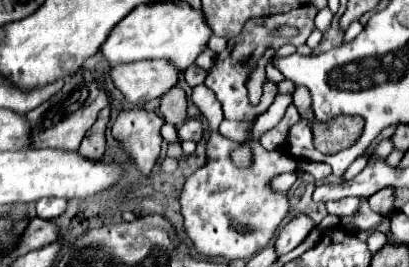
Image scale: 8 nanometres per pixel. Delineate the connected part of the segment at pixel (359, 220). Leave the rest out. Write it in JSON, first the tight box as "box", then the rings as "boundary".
{"box":[341,199,385,229],"boundary":[[[367,199],[361,203],[357,215],[349,215],[341,218],[341,224],[343,226],[355,226],[357,229],[371,229],[371,227],[375,227],[375,225],[379,225],[379,223],[383,223],[383,221],[385,221],[383,215],[379,215],[379,213],[375,213],[375,211],[369,209]]]}

